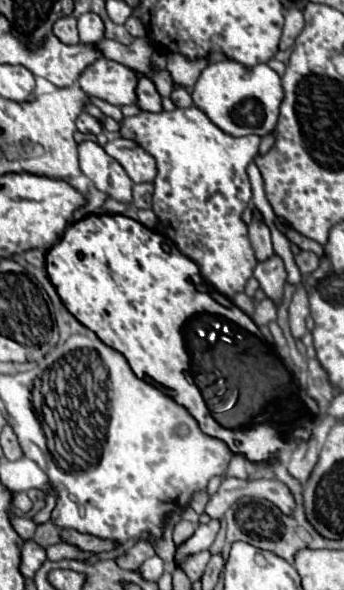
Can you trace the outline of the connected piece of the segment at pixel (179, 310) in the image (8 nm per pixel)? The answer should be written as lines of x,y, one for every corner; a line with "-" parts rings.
90,215
74,225
70,225
66,229
64,237
48,251
46,269
48,269
50,281
54,283
60,299
66,305
66,309
82,325
92,329
100,337
100,341
104,341
106,345
110,345
112,349
122,353
126,357
128,365
132,367
132,371
136,373
136,377
154,381
176,403
186,407
206,435
222,439
230,447
232,453
242,453
242,455
246,455
248,461
256,461
256,463
266,463
270,457
276,457
284,449
286,441
282,437
276,437
276,429
272,429
272,425
268,425
268,421
264,421
264,425
256,425
256,429
248,429
248,433
244,433
244,429
240,429
240,433
236,433
236,429
224,429
210,417
210,411
202,399
202,393
190,377
192,359
186,349
184,331
182,331
186,321
190,321
192,317
196,317
200,313
232,315
234,319
242,319
242,321
238,321
238,325
242,329
248,331
252,327
254,335
260,335
260,329
244,311
234,307
222,293
218,293
200,275
198,265
192,259
188,259
186,255
182,255
178,251
178,247
168,237
162,237
162,235
150,231
148,227
144,227
142,223
138,223
126,215
100,215
100,217

